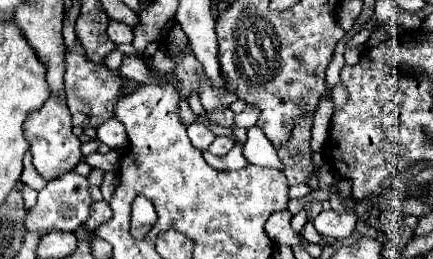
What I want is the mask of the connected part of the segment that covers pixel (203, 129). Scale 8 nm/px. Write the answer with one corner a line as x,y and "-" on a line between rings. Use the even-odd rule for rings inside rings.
194,122
194,124
188,126
188,138
190,138
190,142
192,142
196,148
206,150
206,148
214,142
216,134
214,134
204,122

